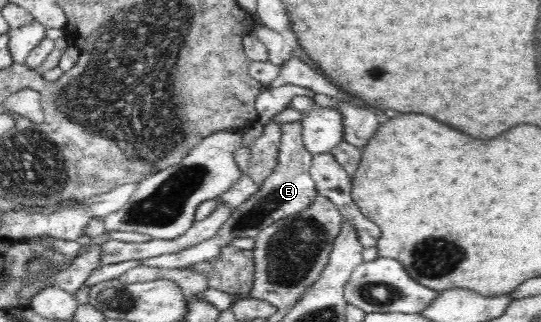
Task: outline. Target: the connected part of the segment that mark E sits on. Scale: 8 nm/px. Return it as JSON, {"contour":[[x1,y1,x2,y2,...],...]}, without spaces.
{"contour":[[293,122,283,125,279,152,277,154,276,167,259,184,258,191,242,205,231,211,230,217,226,219,224,225,220,227,212,238,202,240,202,243,178,251,178,253,167,253,164,256,144,260,143,266,162,268,166,272,186,271,186,268,189,266,216,260,221,255,220,251,224,247,230,246,232,239,248,237,251,234,256,235,264,227,272,225,272,222,297,214,304,208,307,208,316,197,317,191,315,181,309,172,313,155,305,148,302,141,302,123]]}

